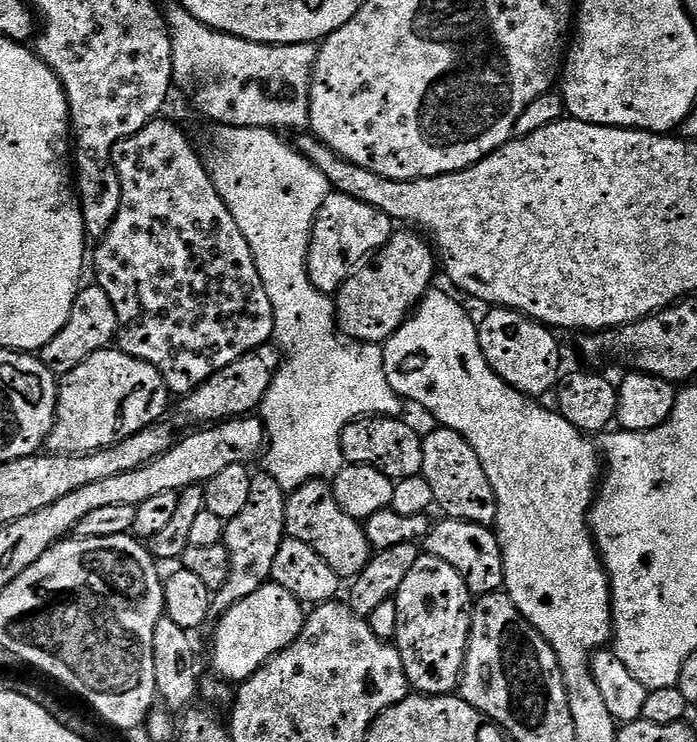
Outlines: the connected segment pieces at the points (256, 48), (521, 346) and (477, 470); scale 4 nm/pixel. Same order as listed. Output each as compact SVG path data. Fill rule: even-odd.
M172 2L172 5L169 8L165 7L163 9L164 20L168 23L168 27L172 34L172 74L177 85L185 84L186 87L192 88L196 84L196 80L200 85L196 88L196 104L201 108L202 111L205 112L206 115L209 116L210 119L216 123L216 126L227 126L229 128L270 128L273 130L285 130L284 128L300 128L296 130L304 130L309 127L308 123L308 107L310 106L310 90L312 89L312 71L314 70L314 66L316 65L316 54L318 51L316 44L259 44L258 42L250 42L249 40L243 40L242 38L238 38L237 36L231 36L230 34L226 34L225 32L219 32L218 30L214 30L210 26L206 26L199 20L198 18L194 18L194 14L190 14L186 11L184 7L182 7L178 2Z
M493 307L479 321L480 345L486 362L509 386L525 396L544 398L557 387L561 379L560 344L555 340L553 329L531 320L512 308Z
M433 427L429 436L423 437L422 475L430 488L434 490L435 507L444 511L449 520L465 520L471 524L485 526L495 525L498 514L498 498L494 494L494 486L490 486L490 478L486 478L486 470L482 470L482 462L478 454L458 434L449 428Z

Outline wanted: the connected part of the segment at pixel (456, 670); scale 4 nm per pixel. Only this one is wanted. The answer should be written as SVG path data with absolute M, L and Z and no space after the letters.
M421 554L406 574L395 594L398 606L398 630L394 641L400 651L409 685L426 696L446 696L457 691L468 653L472 630L474 593L468 589L462 574L434 558Z

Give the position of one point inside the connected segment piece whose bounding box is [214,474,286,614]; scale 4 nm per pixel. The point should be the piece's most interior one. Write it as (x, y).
(253, 539)

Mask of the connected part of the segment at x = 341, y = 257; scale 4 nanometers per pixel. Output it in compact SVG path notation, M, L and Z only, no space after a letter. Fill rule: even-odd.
M333 191L326 202L322 202L316 221L312 224L312 241L308 247L310 282L314 282L314 286L322 293L339 292L353 272L379 252L393 231L394 222L382 210L366 202L358 202L358 198Z

